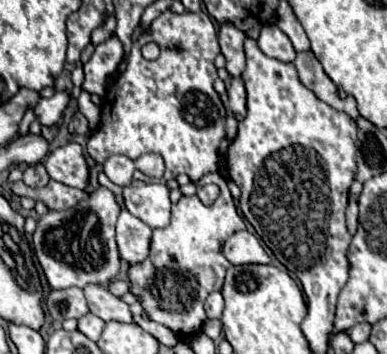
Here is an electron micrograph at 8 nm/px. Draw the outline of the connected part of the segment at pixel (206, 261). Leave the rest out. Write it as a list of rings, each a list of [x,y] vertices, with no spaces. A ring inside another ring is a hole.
[[[211,173],[203,179],[219,185],[219,199],[207,207],[197,195],[181,197],[181,201],[173,205],[171,223],[165,229],[153,229],[149,257],[129,267],[131,293],[137,295],[149,319],[163,323],[179,333],[179,337],[189,337],[201,329],[205,321],[203,301],[211,289],[221,291],[225,271],[231,265],[223,255],[223,243],[235,231],[245,229],[245,221],[237,213],[225,179],[219,173]]]

